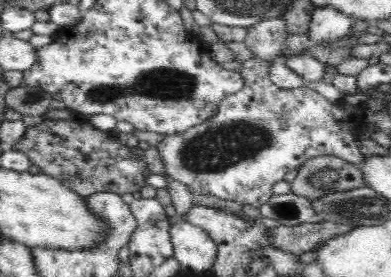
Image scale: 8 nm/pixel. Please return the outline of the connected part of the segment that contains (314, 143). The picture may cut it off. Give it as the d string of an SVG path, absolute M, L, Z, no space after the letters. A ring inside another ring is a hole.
M252 57L243 62L239 74L243 81L240 91L222 99L216 115L197 123L186 131L165 133L156 148L166 164L165 173L172 179L186 184L194 195L215 195L220 199L249 203L262 208L273 196L273 187L283 179L286 173L300 167L307 159L323 153L340 156L352 161L359 168L366 165L367 158L362 159L356 139L352 139L352 121L364 117L368 105L360 103L360 113L356 105L350 105L345 95L338 102L332 103L318 92L306 85L293 90L276 87L268 75L269 66L262 59Z

